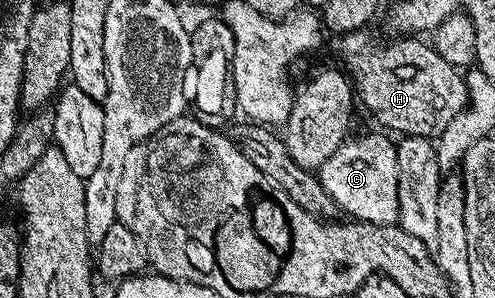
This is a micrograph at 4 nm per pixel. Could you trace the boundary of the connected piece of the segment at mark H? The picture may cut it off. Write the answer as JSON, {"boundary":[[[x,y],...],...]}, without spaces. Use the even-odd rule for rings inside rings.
{"boundary":[[[358,30],[355,34],[344,34],[337,39],[338,50],[346,61],[345,69],[352,75],[352,85],[361,105],[363,102],[370,109],[371,116],[382,125],[379,127],[390,132],[395,130],[395,135],[437,139],[453,118],[467,107],[466,80],[459,67],[448,64],[448,60],[437,54],[433,45],[426,43],[425,46],[421,37],[398,36],[395,42],[381,46],[366,36],[366,30]]]}

